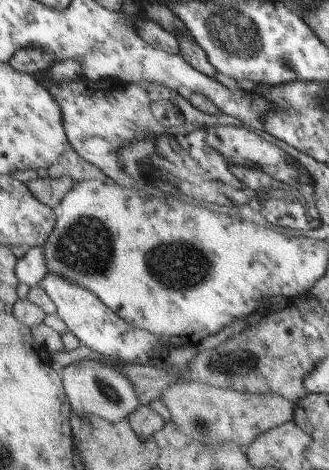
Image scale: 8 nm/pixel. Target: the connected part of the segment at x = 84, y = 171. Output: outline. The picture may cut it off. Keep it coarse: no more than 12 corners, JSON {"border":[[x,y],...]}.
{"border":[[71,146],[46,168],[52,178],[67,176],[75,184],[108,181],[99,168]]}

